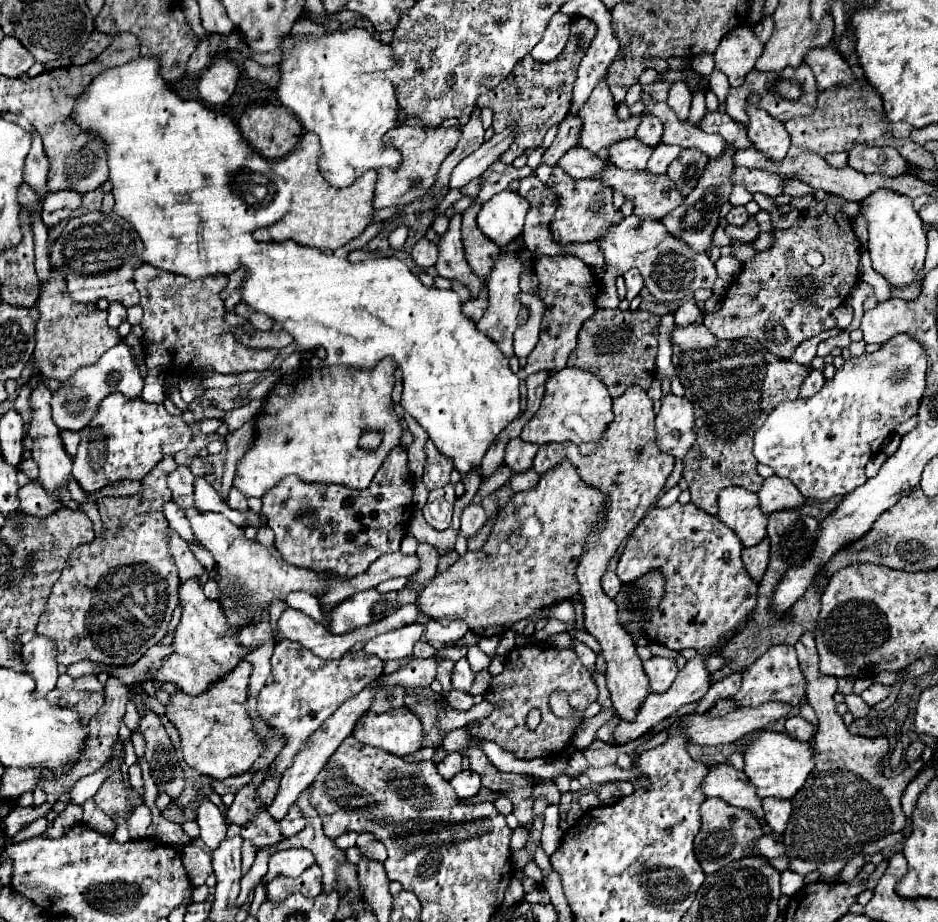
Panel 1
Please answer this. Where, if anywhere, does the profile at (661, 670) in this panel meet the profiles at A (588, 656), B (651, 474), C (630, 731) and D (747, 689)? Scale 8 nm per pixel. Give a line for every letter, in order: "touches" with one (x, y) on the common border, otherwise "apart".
A: apart
B: touches (646, 677)
C: touches (669, 687)
D: apart

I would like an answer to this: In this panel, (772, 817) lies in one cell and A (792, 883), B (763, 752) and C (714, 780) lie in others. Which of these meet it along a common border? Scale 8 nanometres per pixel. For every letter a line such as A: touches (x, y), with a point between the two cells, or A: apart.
A: apart
B: touches (776, 798)
C: touches (762, 808)

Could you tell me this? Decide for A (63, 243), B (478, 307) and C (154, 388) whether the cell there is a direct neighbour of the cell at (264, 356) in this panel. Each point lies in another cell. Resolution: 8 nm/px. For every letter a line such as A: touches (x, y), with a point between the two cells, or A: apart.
A: touches (134, 282)
B: apart
C: touches (157, 367)

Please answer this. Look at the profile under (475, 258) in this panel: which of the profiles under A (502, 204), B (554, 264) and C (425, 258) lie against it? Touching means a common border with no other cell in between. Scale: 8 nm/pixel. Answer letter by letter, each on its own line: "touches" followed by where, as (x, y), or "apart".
A: touches (482, 231)
B: apart
C: apart

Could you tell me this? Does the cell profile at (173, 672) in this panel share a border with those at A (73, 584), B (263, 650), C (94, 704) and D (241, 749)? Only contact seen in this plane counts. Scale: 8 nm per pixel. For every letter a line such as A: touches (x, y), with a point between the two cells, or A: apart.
A: touches (177, 591)
B: touches (242, 645)
C: apart
D: touches (210, 684)

